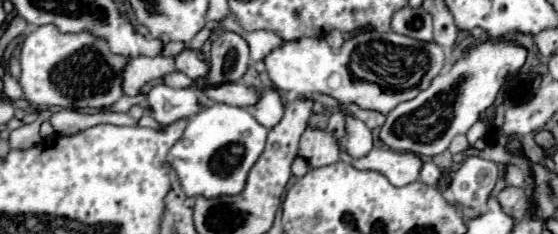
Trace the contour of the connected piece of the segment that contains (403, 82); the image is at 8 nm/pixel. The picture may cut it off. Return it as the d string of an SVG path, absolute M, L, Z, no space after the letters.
M362 31L352 39L344 41L340 49L332 49L324 39L286 41L264 57L264 65L276 89L298 95L324 93L338 99L342 105L358 103L362 109L376 109L380 113L390 113L398 103L414 99L424 87L428 87L428 83L440 73L444 65L444 51L436 43L420 43L412 37L398 35L394 31L390 33Z

